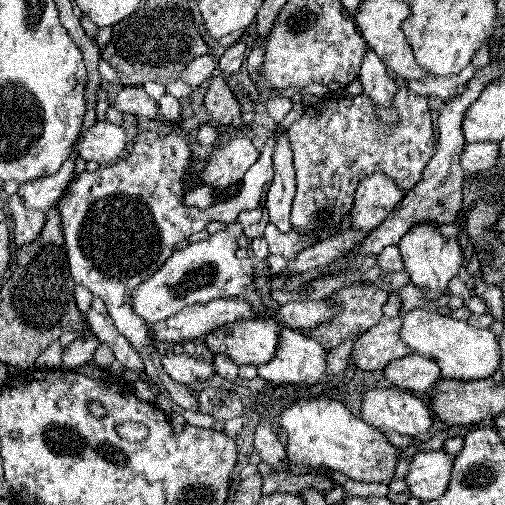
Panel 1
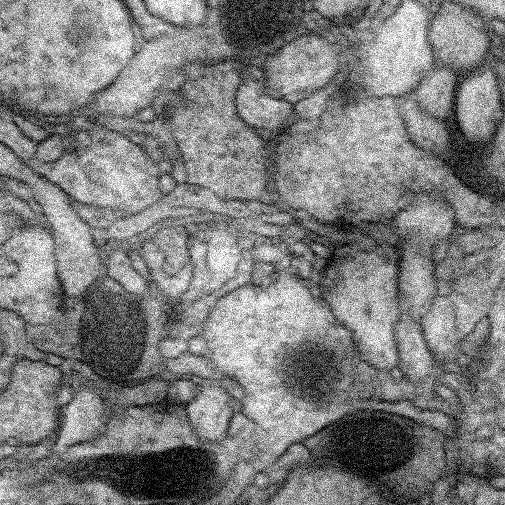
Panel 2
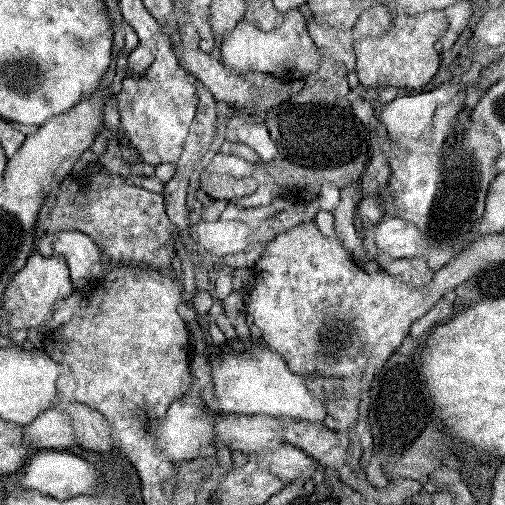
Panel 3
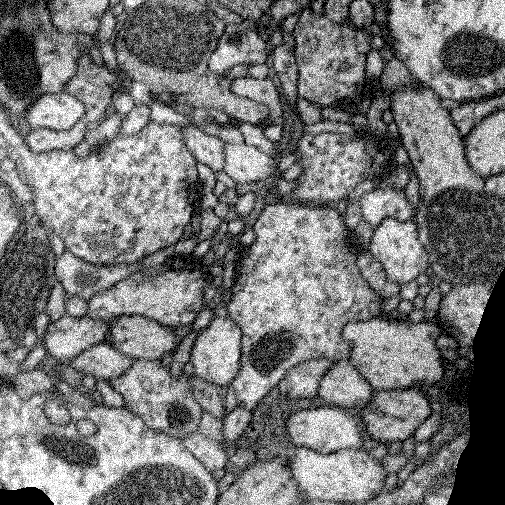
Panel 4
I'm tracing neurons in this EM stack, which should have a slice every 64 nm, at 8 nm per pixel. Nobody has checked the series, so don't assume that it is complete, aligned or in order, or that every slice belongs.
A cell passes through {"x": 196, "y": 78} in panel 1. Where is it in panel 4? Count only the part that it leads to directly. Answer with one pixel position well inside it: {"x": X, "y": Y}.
{"x": 240, "y": 44}

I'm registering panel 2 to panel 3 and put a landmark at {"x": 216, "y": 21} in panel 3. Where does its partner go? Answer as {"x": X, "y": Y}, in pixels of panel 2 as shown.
{"x": 10, "y": 218}

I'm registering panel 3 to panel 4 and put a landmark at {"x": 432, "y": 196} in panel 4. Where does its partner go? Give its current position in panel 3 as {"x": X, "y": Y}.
{"x": 22, "y": 222}

